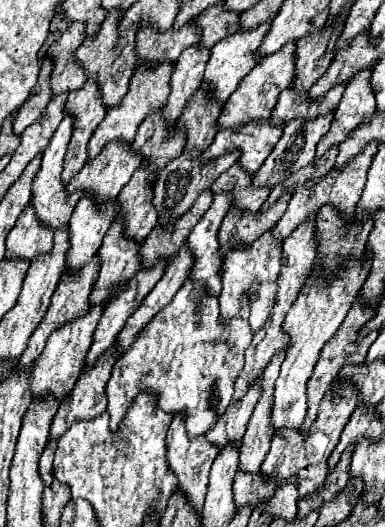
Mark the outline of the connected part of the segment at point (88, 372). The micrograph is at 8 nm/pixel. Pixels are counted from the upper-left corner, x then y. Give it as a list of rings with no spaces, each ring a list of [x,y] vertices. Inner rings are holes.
[[[111,345],[107,353],[103,353],[97,363],[89,369],[85,369],[79,379],[75,381],[73,391],[63,399],[59,405],[53,425],[51,425],[51,439],[57,439],[71,427],[71,421],[81,419],[95,419],[99,413],[107,407],[107,395],[105,385],[109,381],[111,365],[121,357],[121,351],[117,345]]]

